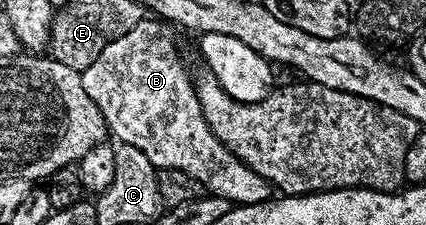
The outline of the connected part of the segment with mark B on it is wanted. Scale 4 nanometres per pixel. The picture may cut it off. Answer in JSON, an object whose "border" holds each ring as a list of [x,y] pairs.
{"border":[[[145,17],[130,33],[118,37],[93,63],[82,72],[82,89],[90,93],[90,101],[98,105],[102,117],[108,122],[111,138],[116,143],[134,145],[134,149],[142,149],[146,157],[158,169],[182,169],[182,173],[190,173],[203,185],[205,192],[214,194],[220,199],[227,199],[229,204],[269,202],[270,185],[261,175],[254,173],[243,161],[210,129],[206,117],[200,108],[196,96],[193,76],[188,75],[182,60],[176,56],[176,47],[170,36],[164,32],[165,24],[152,17]]]}

